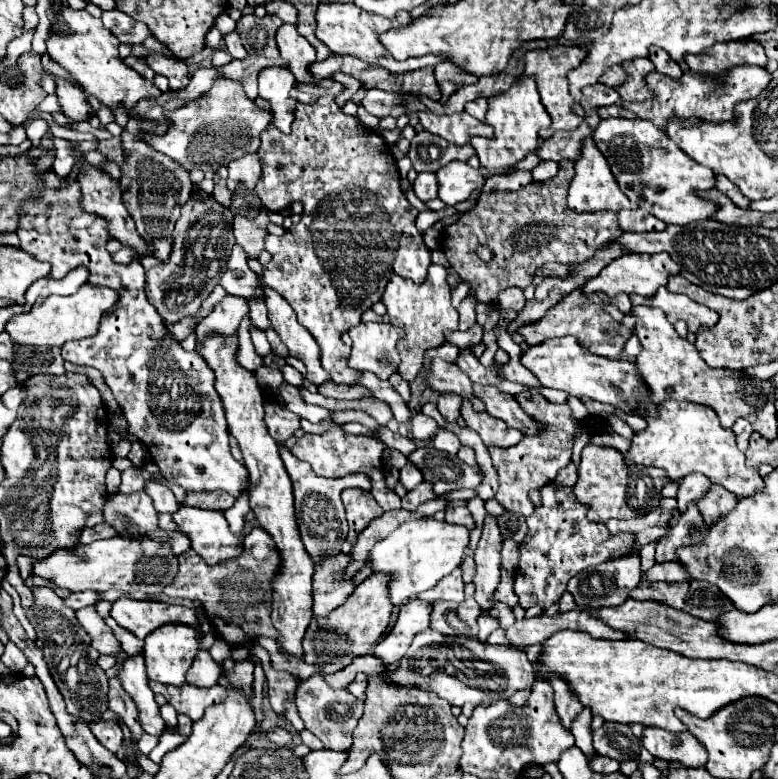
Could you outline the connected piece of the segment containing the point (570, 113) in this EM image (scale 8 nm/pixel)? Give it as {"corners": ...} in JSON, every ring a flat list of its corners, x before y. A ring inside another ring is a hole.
{"corners":[[553,45,549,49,529,49,525,53,525,75,535,77,537,91,541,95,541,103,545,105,547,113,551,115,551,127,547,129,547,137,551,137,555,131,563,131,563,129,573,131,585,119,585,111,583,111,581,103,577,103,569,95,569,81,567,81,567,71,579,67,581,61,585,59,585,55,587,55,587,49,575,47,575,45,569,45,569,47]]}

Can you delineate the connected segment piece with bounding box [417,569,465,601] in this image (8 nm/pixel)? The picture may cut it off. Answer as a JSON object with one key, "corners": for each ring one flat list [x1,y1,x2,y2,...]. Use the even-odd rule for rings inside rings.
{"corners":[[455,569,451,575,443,577,433,589,421,592,417,597,425,601,441,601,441,599,461,601,461,599,465,599,463,587,465,587,465,583,461,579,461,569]]}

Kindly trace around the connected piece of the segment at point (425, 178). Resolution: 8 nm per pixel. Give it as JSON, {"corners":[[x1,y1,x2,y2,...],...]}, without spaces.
{"corners":[[423,171,417,175,417,179,413,181,413,191,421,201,429,201,437,197,437,179,435,173]]}

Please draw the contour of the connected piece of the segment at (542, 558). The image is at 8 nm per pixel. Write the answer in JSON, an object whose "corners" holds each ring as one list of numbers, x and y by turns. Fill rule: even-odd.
{"corners":[[545,485,539,489,543,505,535,509,535,513,527,519,529,533,521,545,521,557,515,571,515,595,519,597,519,605,529,609,539,605,541,609,551,607,561,599,561,589,565,589,569,577,579,571,591,569,605,559,625,557,637,553,633,547,635,533,617,533,611,535,603,523,589,523,585,517,587,507,577,501,569,487,553,487]]}

